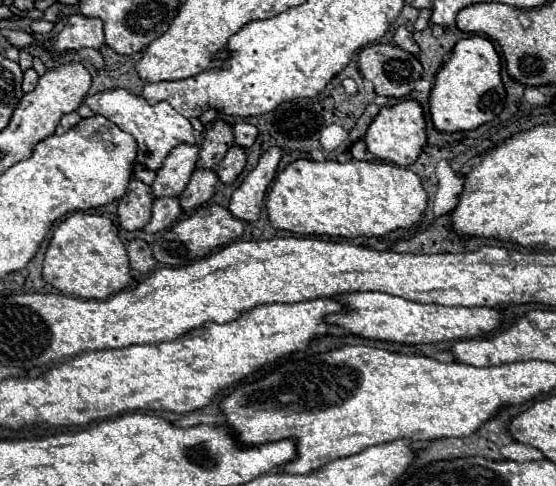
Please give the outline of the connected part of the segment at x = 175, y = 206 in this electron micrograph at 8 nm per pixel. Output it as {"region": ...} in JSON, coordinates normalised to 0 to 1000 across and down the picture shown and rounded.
{"region":[[[291,405],[281,409],[273,422],[273,451],[266,455],[266,463],[259,467],[263,479],[284,479],[302,471],[320,447],[327,442],[324,430],[324,414],[320,405]]]}

